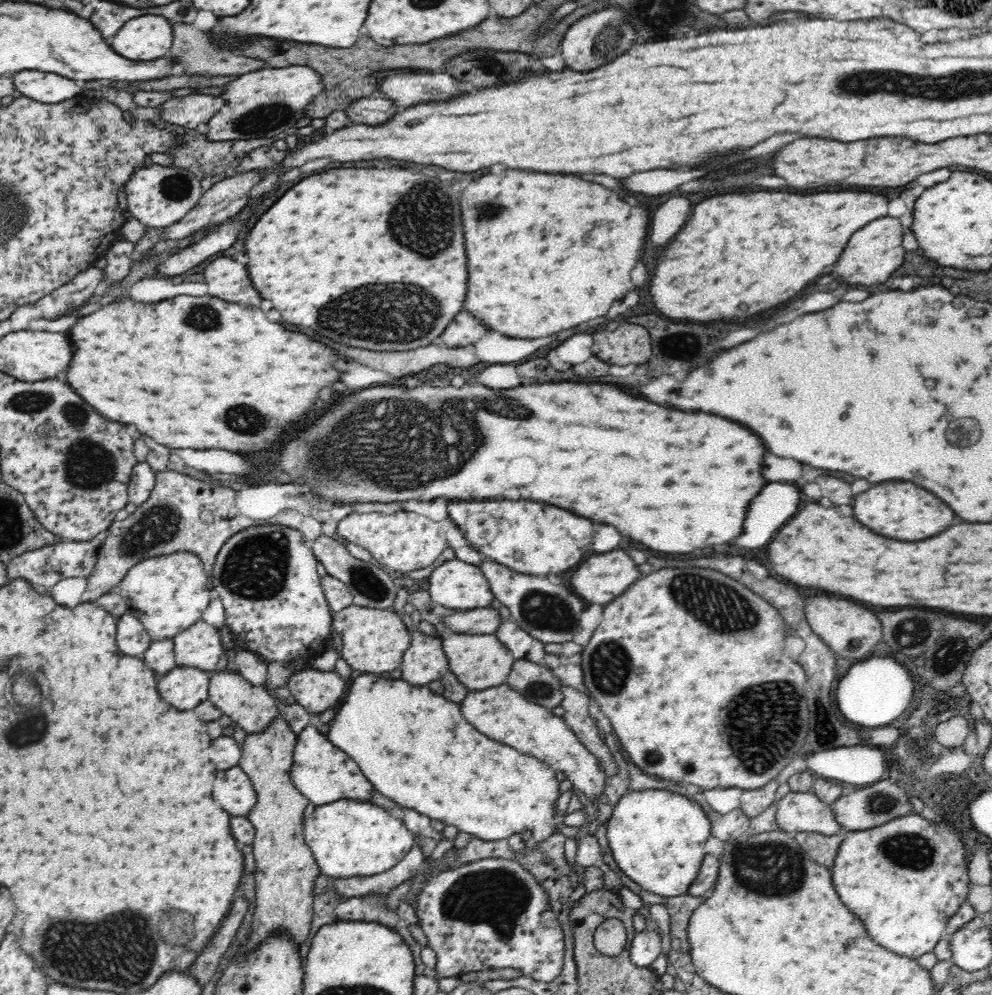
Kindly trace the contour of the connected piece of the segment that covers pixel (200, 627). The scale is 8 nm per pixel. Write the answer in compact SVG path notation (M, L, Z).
M196 620L190 628L171 638L178 666L193 666L210 672L216 669L220 656L226 652L219 629L204 620Z

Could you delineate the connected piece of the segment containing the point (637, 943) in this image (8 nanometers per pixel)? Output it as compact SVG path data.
M646 928L640 932L635 932L632 942L627 945L630 953L630 962L635 967L646 968L661 955L660 936L654 929Z

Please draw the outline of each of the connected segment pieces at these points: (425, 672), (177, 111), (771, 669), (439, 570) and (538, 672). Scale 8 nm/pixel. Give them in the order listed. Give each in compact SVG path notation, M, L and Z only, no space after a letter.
M412 629L411 635L411 646L401 661L400 678L416 686L440 682L442 676L449 671L442 636L424 634L415 629Z
M193 94L183 97L172 97L163 104L156 106L160 110L160 119L163 122L172 125L184 126L185 128L197 129L200 125L206 126L207 122L212 119L212 116L224 106L225 101L220 97L206 95L206 94Z
M662 568L658 572L652 572L644 578L640 578L638 582L632 584L632 588L628 588L623 594L620 594L615 600L612 600L609 604L603 605L603 620L600 622L600 626L596 627L593 635L590 637L588 645L583 648L582 654L582 668L584 684L586 685L589 696L592 696L598 702L598 706L602 708L605 716L608 716L609 724L612 724L612 729L616 732L616 736L623 746L624 750L628 753L632 763L638 767L638 770L658 779L658 780L674 780L677 782L684 782L689 788L703 790L712 790L713 788L740 788L742 790L760 788L767 782L770 782L773 778L778 776L778 773L792 762L792 758L798 750L800 750L800 744L804 744L806 740L806 733L810 730L808 722L810 722L810 706L808 706L808 692L806 692L806 682L808 682L808 676L806 676L806 670L802 670L802 666L798 666L796 662L788 660L788 656L782 656L782 650L784 650L784 628L785 623L782 616L778 613L776 608L773 608L767 601L764 602L758 594L754 594L752 590L748 590L744 584L716 572L716 570L706 570L706 568Z
M457 558L434 569L428 584L433 603L449 609L487 608L495 599L490 582L480 567Z
M515 661L506 683L526 700L544 708L552 709L562 700L561 680L552 673L551 668L541 663Z

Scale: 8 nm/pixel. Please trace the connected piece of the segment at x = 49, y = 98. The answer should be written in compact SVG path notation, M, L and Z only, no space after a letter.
M24 70L24 72L16 72L14 76L10 76L14 82L14 90L20 92L20 96L28 97L28 99L42 102L43 104L55 104L68 100L81 93L82 86L78 86L76 82L56 76L56 74L48 74L48 72L32 72L32 70Z

